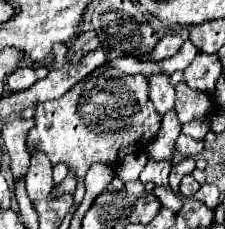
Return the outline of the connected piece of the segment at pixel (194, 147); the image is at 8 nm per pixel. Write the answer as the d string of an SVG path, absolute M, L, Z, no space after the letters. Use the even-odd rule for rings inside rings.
M180 134L180 138L176 140L176 150L182 154L182 156L196 156L204 150L204 144L198 142L198 140L192 140L190 136L184 136Z

